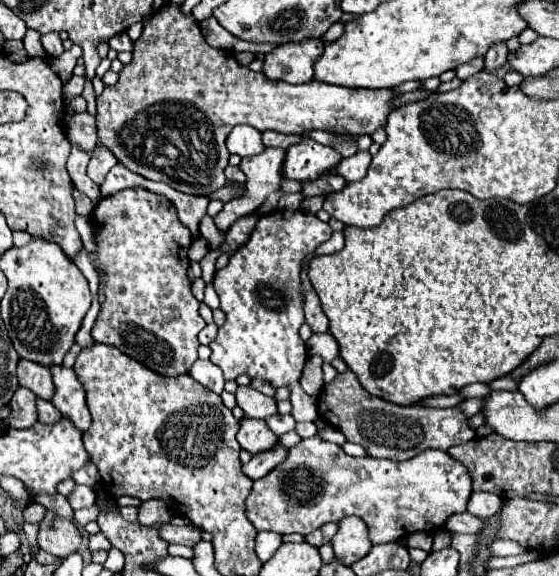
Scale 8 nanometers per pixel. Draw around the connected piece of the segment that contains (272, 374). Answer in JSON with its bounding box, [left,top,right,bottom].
[210,210,332,422]

